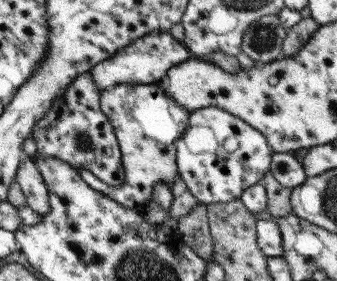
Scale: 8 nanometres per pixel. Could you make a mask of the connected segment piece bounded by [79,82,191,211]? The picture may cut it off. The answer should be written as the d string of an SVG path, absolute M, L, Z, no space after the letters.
M158 82L143 85L120 83L104 89L100 98L100 109L106 114L116 133L126 177L122 184L114 187L103 183L98 177L85 172L82 168L79 169L80 176L84 177L84 181L92 189L108 195L124 207L143 211L148 201L153 198L156 183L166 181L172 188L174 181L180 177L175 143L189 128L191 113L178 105L176 99L168 95Z

